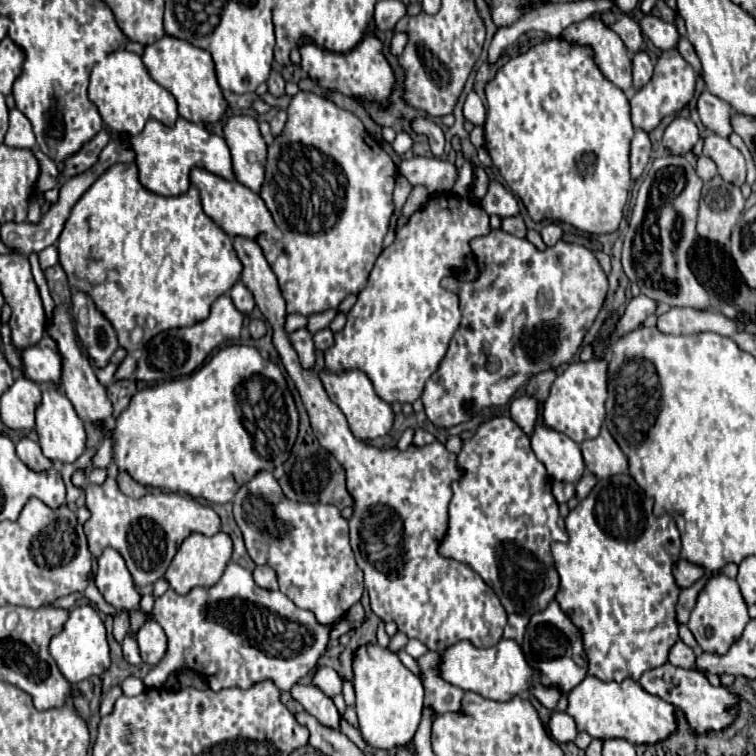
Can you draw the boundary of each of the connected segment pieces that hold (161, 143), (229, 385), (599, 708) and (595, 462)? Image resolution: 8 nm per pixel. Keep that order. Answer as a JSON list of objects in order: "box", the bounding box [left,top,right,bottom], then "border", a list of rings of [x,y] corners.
[{"box":[127,117,235,195],"border":[[[183,117],[177,119],[175,127],[167,127],[159,121],[149,121],[145,129],[131,137],[127,135],[131,149],[137,153],[137,167],[139,167],[139,181],[145,189],[157,195],[183,195],[189,189],[189,175],[193,167],[207,169],[227,181],[235,179],[233,165],[231,165],[231,151],[223,137],[207,131],[203,125],[185,121]]]},{"box":[113,345,299,503],"border":[[[229,345],[187,379],[135,393],[113,429],[113,453],[117,467],[127,471],[141,485],[187,493],[211,503],[229,503],[237,489],[259,471],[273,471],[289,459],[289,447],[295,445],[297,431],[299,415],[281,369],[273,361],[263,359],[255,347]]]},{"box":[567,675,675,743],"border":[[[587,675],[569,691],[567,713],[575,719],[577,731],[589,733],[593,739],[621,737],[629,743],[657,743],[675,729],[675,707],[649,695],[637,681],[599,681]]]},{"box":[581,425,627,479],"border":[[[603,425],[601,435],[595,439],[587,439],[581,443],[581,453],[585,467],[599,479],[607,479],[611,475],[619,475],[627,471],[627,457]]]}]

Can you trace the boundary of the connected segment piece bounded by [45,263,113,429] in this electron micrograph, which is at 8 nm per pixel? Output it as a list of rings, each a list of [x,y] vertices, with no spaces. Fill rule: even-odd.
[[[57,263],[49,269],[45,269],[45,277],[47,277],[47,283],[49,283],[49,293],[55,301],[55,313],[53,313],[51,325],[47,327],[47,333],[57,341],[59,351],[63,355],[63,377],[61,377],[63,391],[69,397],[69,401],[73,403],[81,421],[101,423],[101,429],[105,429],[105,421],[113,415],[113,405],[107,397],[107,389],[97,381],[93,367],[89,365],[87,357],[83,357],[81,349],[77,347],[75,329],[73,329],[73,323],[71,323],[71,313],[69,313],[71,311],[71,289],[69,289],[69,283],[67,283],[67,275],[65,275],[63,267]]]

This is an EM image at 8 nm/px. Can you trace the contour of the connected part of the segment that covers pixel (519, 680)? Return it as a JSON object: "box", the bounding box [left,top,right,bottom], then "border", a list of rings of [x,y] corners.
{"box":[437,639,535,701],"border":[[[501,639],[495,647],[487,647],[487,649],[473,647],[469,641],[459,641],[447,647],[439,655],[437,671],[443,681],[455,687],[461,687],[463,691],[481,693],[483,697],[495,699],[495,701],[507,701],[513,695],[527,691],[531,685],[531,679],[535,677],[535,671],[527,665],[521,653],[521,647],[511,639]]]}

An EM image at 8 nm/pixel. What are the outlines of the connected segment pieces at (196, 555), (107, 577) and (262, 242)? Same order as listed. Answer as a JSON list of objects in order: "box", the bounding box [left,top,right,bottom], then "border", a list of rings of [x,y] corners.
[{"box":[165,533,233,595],"border":[[[191,533],[179,547],[175,559],[171,561],[167,573],[165,573],[165,581],[169,583],[169,587],[173,587],[179,595],[187,595],[193,587],[211,587],[219,581],[219,577],[225,571],[225,565],[231,559],[231,549],[233,543],[229,539],[229,535],[225,533],[217,533],[213,537],[205,537],[201,533]]]},{"box":[95,547,141,611],"border":[[[107,547],[99,557],[99,567],[95,575],[95,585],[107,603],[115,609],[137,609],[141,611],[141,595],[133,583],[133,577],[117,549]]]},{"box":[256,91,397,317],"border":[[[299,91],[291,99],[287,109],[287,125],[283,133],[269,145],[267,173],[261,191],[261,199],[271,211],[275,225],[283,229],[283,239],[270,243],[265,234],[256,239],[279,279],[287,313],[309,317],[333,309],[347,295],[357,295],[365,289],[367,277],[381,255],[383,237],[389,229],[395,175],[397,173],[391,157],[367,133],[357,115],[337,107],[333,101],[321,95],[307,91]]]}]

